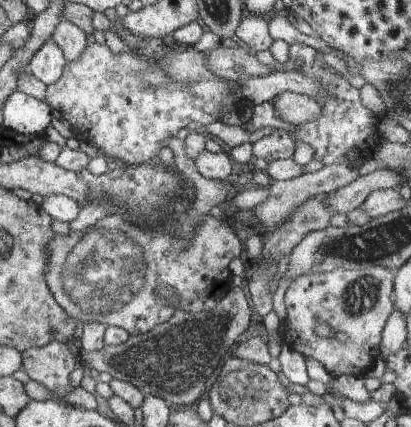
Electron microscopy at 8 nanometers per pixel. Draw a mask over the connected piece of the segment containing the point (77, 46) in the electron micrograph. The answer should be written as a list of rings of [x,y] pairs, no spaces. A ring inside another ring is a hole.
[[[63,19],[57,26],[52,40],[63,50],[68,63],[79,60],[85,54],[85,50],[89,48],[89,42],[87,42],[89,38],[87,38],[87,35],[88,32],[83,31],[73,22]]]

